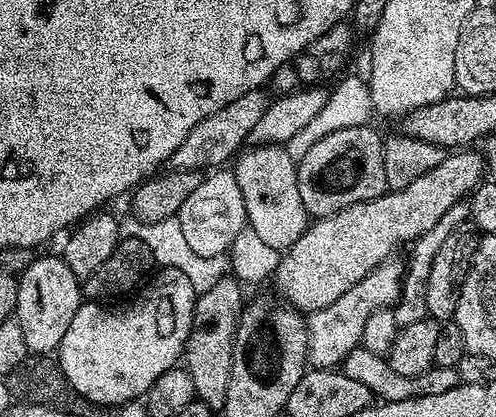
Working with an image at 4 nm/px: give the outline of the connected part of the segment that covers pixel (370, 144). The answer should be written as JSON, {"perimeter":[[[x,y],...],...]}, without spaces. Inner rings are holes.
{"perimeter":[[[368,123],[332,131],[331,135],[312,144],[307,155],[297,162],[299,199],[303,199],[303,207],[310,218],[330,217],[341,209],[382,197],[387,192],[389,184],[383,172],[385,142],[382,134],[377,134],[372,127]]]}

